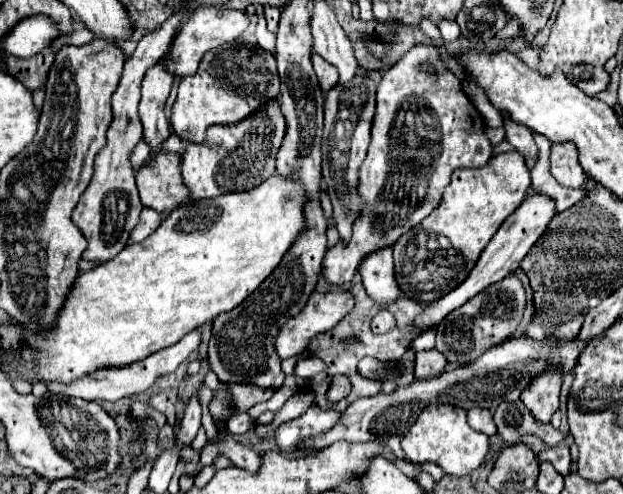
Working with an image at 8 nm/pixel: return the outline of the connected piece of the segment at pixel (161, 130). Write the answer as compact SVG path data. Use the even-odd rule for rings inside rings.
M167 55L161 57L159 63L155 63L143 79L141 85L141 101L139 101L139 117L143 123L143 139L151 145L151 149L157 149L159 143L169 137L169 123L165 119L163 107L169 97L169 91L173 87L175 73L167 71L163 61Z

